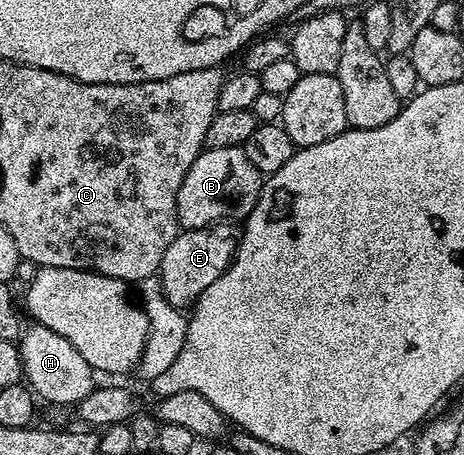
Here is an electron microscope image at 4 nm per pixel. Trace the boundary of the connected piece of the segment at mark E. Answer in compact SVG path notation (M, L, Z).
M232 224L209 225L206 229L187 229L178 232L177 238L163 254L159 270L161 294L177 309L188 310L201 298L203 291L219 279L237 256L239 233Z

